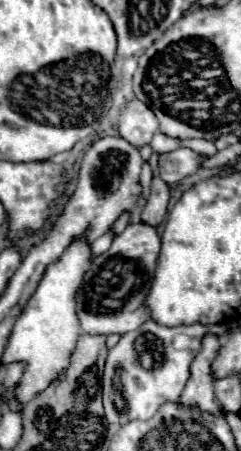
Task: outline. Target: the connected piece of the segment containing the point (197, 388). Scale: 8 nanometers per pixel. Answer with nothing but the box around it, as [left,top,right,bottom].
[180,333,224,417]

